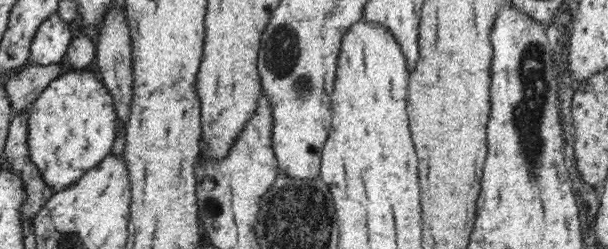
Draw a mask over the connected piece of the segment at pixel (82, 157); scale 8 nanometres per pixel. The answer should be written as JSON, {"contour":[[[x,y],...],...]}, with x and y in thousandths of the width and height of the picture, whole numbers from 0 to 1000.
{"contour":[[[150,281],[110,285],[81,333],[46,446],[44,590],[67,719],[89,775],[123,739],[166,655],[196,538],[186,390]]]}

